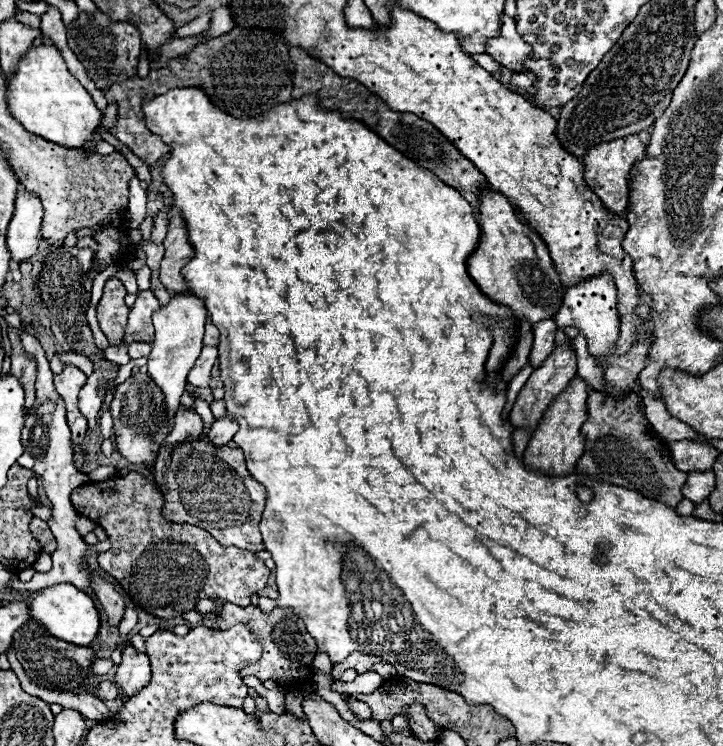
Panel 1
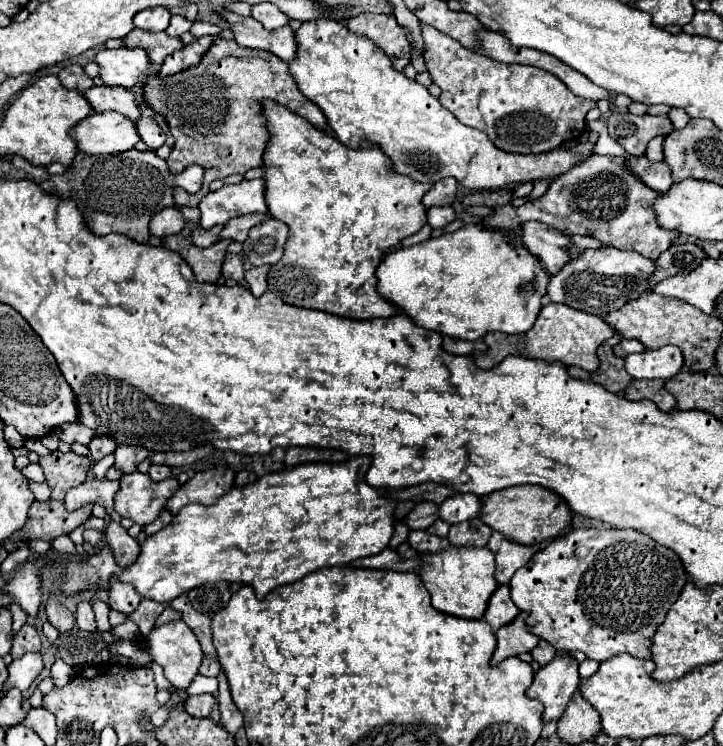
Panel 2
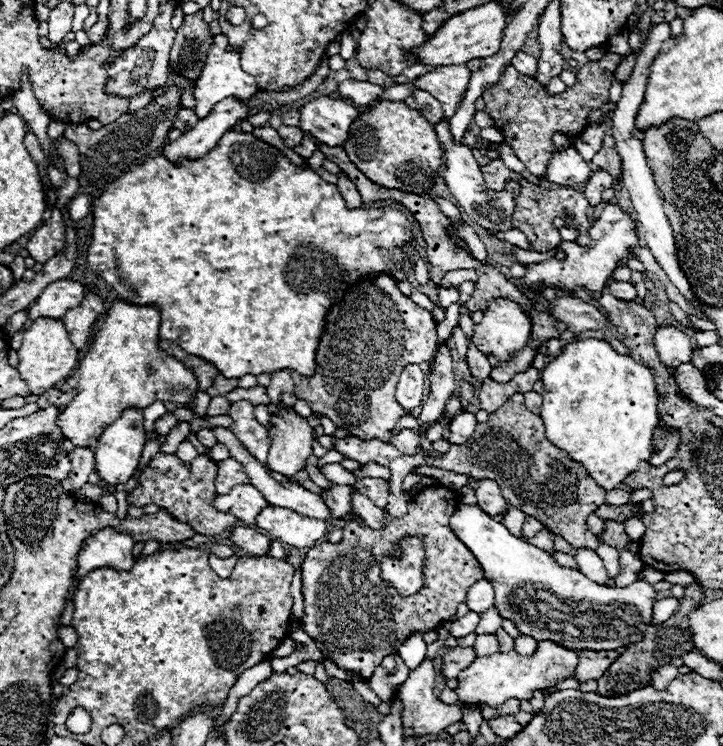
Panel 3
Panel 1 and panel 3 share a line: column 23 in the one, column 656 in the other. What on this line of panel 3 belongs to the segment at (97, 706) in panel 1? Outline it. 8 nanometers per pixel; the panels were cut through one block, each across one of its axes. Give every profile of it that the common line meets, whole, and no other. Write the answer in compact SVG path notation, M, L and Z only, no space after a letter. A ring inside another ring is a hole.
M662 664L658 668L652 670L652 682L656 684L656 688L666 688L666 684L678 674L678 668L672 664Z

